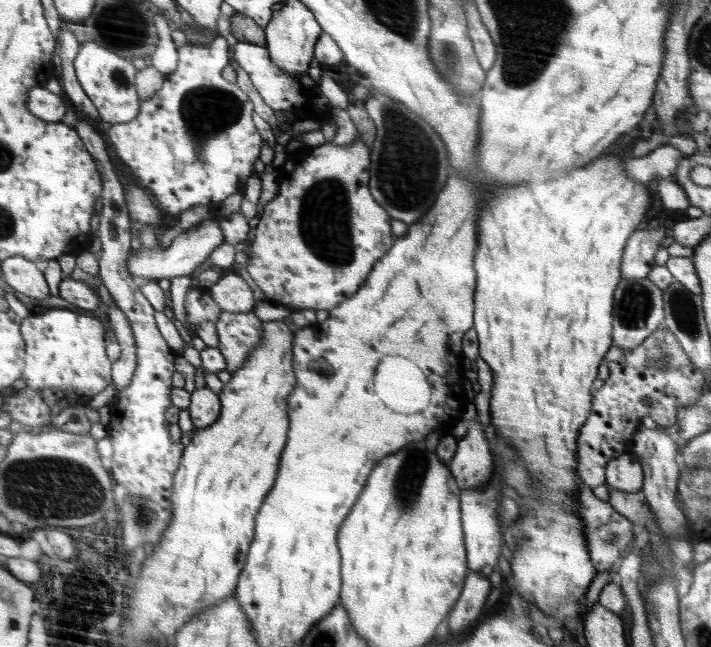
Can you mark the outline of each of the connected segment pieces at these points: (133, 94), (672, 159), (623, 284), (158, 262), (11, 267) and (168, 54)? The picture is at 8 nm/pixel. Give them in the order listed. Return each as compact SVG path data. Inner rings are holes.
M90 42L90 44L82 46L75 66L85 91L100 109L102 120L114 125L130 122L137 118L140 114L142 100L135 87L136 68L128 62L128 59L102 44Z
M664 144L647 155L630 158L626 162L626 173L634 181L656 184L662 179L676 183L676 168L680 159L690 157L672 145Z
M648 277L622 278L614 291L612 308L612 342L626 350L640 346L656 329L663 326L665 316L663 290L660 290Z
M215 218L204 219L196 225L190 227L183 234L180 234L167 249L158 249L161 244L158 244L154 249L140 249L137 253L132 252L132 255L127 260L127 269L138 282L147 282L151 279L176 278L191 274L202 264L208 260L210 254L214 252L214 248L222 245L225 241L225 236L222 233L221 225Z
M21 256L9 257L3 261L3 274L6 282L18 292L39 299L52 296L43 265L37 261Z
M163 15L154 18L154 26L159 36L159 41L156 50L150 55L150 62L158 72L168 73L174 72L177 67L177 48L172 36L170 35L170 28L168 23L164 22Z

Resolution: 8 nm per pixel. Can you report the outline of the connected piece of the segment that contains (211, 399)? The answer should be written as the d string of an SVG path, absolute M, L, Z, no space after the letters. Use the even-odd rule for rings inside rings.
M208 387L196 388L191 392L191 401L187 408L196 430L202 430L214 424L221 413L219 395Z

